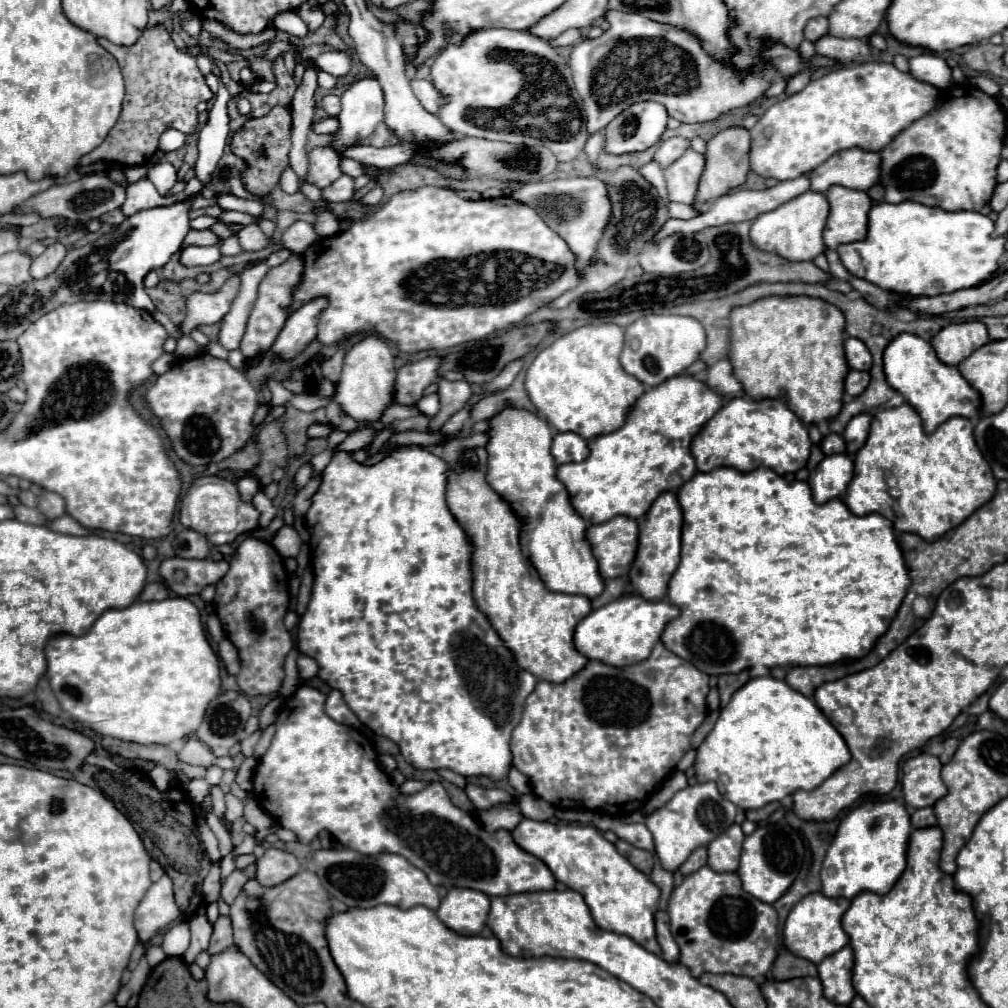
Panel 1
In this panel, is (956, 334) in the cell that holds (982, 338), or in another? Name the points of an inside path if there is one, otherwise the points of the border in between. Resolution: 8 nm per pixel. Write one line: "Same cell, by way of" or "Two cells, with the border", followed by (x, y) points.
Same cell, by way of (968, 326)

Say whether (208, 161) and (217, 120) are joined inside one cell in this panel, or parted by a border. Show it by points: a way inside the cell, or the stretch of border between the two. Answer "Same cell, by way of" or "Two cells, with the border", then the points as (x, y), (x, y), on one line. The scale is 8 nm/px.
Same cell, by way of (211, 141)

